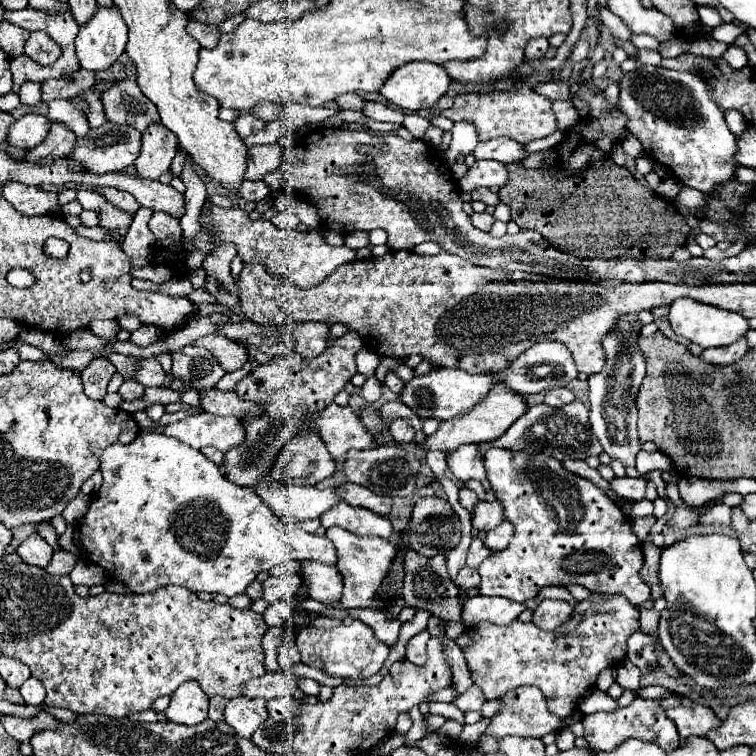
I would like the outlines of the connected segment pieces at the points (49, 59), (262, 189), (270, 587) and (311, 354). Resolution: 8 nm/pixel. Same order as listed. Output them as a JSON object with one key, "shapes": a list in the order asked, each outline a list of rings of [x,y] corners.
{"shapes":[[[[32,32],[26,42],[26,56],[40,66],[48,66],[58,60],[60,46],[46,32]]],[[[244,180],[240,184],[240,190],[236,190],[236,194],[238,194],[238,198],[242,198],[246,202],[260,202],[270,196],[270,188],[262,180],[256,180],[256,182]]],[[[284,574],[284,576],[268,576],[262,582],[262,598],[270,604],[284,596],[294,594],[300,588],[300,578],[296,574]]],[[[304,322],[298,324],[290,340],[280,338],[280,342],[290,342],[294,344],[296,352],[304,358],[316,358],[324,352],[326,348],[326,336],[328,336],[330,326],[324,326],[322,322]]]]}

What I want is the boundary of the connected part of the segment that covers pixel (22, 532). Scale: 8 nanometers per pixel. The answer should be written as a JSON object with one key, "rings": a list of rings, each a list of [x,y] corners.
{"rings":[[[24,524],[24,526],[18,526],[12,530],[12,542],[8,544],[8,554],[14,554],[16,552],[16,546],[22,544],[22,540],[26,540],[34,530],[36,524]]]}

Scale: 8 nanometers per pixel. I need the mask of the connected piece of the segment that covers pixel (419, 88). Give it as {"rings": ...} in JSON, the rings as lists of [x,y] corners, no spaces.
{"rings":[[[410,62],[404,64],[392,74],[380,94],[404,108],[404,110],[420,110],[432,108],[448,90],[450,76],[440,64],[430,62]]]}

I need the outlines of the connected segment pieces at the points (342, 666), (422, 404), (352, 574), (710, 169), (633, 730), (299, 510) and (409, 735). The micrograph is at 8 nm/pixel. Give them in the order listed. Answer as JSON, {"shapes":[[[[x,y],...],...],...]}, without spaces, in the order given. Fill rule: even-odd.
{"shapes":[[[[318,616],[314,622],[304,626],[296,634],[296,646],[306,666],[314,666],[330,676],[350,678],[350,680],[362,680],[362,678],[374,676],[382,668],[390,652],[386,644],[376,640],[372,630],[368,630],[364,622],[354,618],[339,620],[326,618],[326,616]]],[[[434,368],[424,376],[412,378],[402,394],[400,400],[412,408],[420,418],[434,418],[434,420],[452,420],[452,418],[460,418],[464,414],[468,414],[468,410],[472,410],[472,406],[476,406],[478,402],[482,402],[490,388],[494,386],[494,376],[492,374],[468,374],[464,370],[456,370],[456,368]]],[[[336,526],[326,530],[326,538],[334,542],[336,552],[338,552],[336,568],[340,570],[342,580],[344,580],[344,590],[342,590],[340,602],[344,604],[344,608],[366,608],[366,606],[370,606],[376,588],[380,586],[380,582],[384,580],[384,576],[390,570],[392,558],[396,554],[396,546],[388,540],[382,540],[382,538],[360,538],[356,534],[340,530]]],[[[638,66],[634,72],[628,72],[620,78],[618,110],[626,114],[628,132],[642,142],[650,158],[670,168],[680,184],[710,194],[718,184],[732,180],[732,174],[738,168],[734,162],[736,136],[730,132],[720,106],[710,100],[708,84],[702,78],[688,72],[666,70],[662,66]]],[[[636,698],[630,706],[618,708],[614,712],[596,712],[588,714],[582,718],[584,724],[584,738],[590,742],[592,750],[602,750],[602,752],[612,752],[618,744],[622,744],[628,738],[638,738],[638,740],[650,740],[660,744],[664,750],[674,750],[680,746],[678,740],[678,730],[670,718],[666,718],[664,708],[660,706],[658,700],[640,700]]],[[[270,476],[260,478],[254,488],[256,494],[276,516],[292,516],[294,520],[314,520],[340,502],[340,492],[336,488],[318,490],[316,486],[282,486],[270,480]]],[[[418,705],[412,707],[408,713],[413,720],[412,728],[405,734],[405,744],[409,744],[414,741],[422,739],[426,734],[426,728],[424,721],[422,720],[422,714]]]]}

